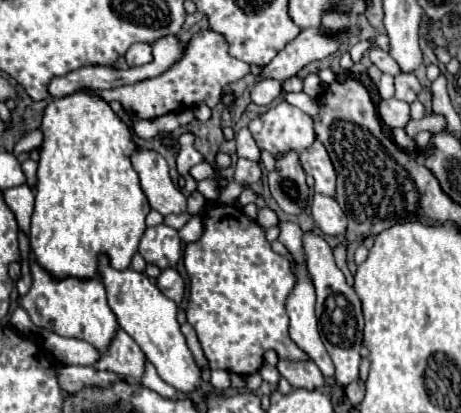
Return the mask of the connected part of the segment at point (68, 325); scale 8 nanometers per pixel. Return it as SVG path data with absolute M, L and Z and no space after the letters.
M29 256L29 262L33 284L25 296L17 298L17 302L29 314L33 324L37 328L51 330L65 338L87 340L99 352L107 352L113 336L119 330L119 324L115 322L115 314L111 314L111 308L107 306L105 286L99 280L77 280L77 278L55 280L35 262L33 256Z

